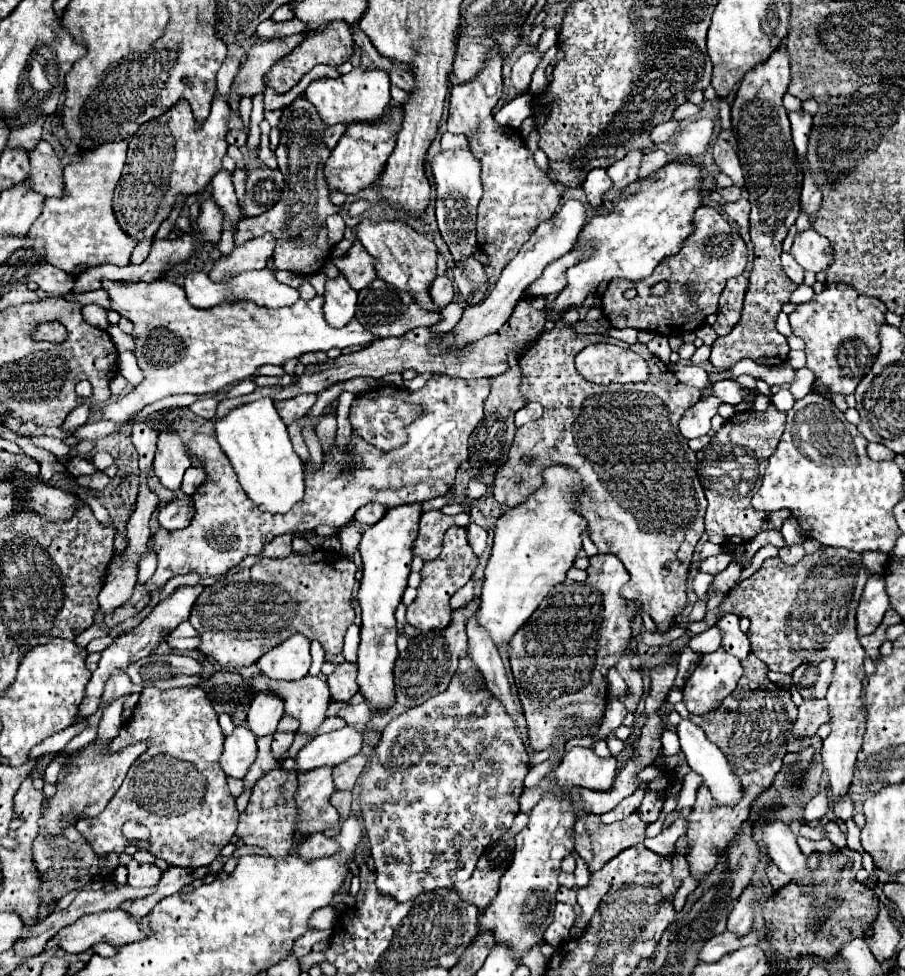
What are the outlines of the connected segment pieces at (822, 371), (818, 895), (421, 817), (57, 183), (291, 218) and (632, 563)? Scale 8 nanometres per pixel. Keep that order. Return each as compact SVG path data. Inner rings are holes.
M836 282L826 284L810 302L798 304L788 318L794 334L806 342L806 366L816 374L816 380L834 394L854 394L880 352L878 332L886 324L886 306L878 298L856 292L850 284Z
M840 850L820 852L820 864L814 870L808 890L802 890L798 886L800 882L794 880L764 902L766 938L780 958L796 960L812 954L824 960L834 960L846 942L864 936L866 930L872 928L878 918L878 898L848 872L852 864L852 858Z
M474 666L468 672L464 672L464 676L454 676L450 686L440 692L438 696L432 696L430 700L426 700L424 704L406 710L404 714L396 716L384 730L382 730L382 738L376 746L376 754L370 760L368 770L362 776L362 790L360 790L360 812L362 812L362 822L364 822L364 830L366 836L370 838L370 846L372 846L372 856L376 862L376 886L400 900L406 902L412 896L418 896L420 892L430 892L434 888L446 888L450 884L456 882L464 882L472 876L476 862L480 858L480 854L486 850L486 846L490 842L494 842L496 838L500 838L510 826L514 816L518 814L518 798L520 792L524 790L524 776L528 774L530 762L528 762L528 752L524 748L524 742L520 738L520 730L516 726L516 722L512 720L512 716L506 712L506 708L498 702L498 698L492 696L492 692L486 688L486 680L482 676L482 672Z
M38 142L38 146L28 154L28 158L30 158L30 174L26 182L42 196L44 194L62 196L64 192L62 166L52 146L48 142Z
M296 98L282 114L282 120L278 124L282 136L280 144L276 148L278 158L278 170L284 174L284 180L288 182L284 186L284 192L274 208L268 212L256 216L256 218L244 218L238 224L238 232L234 236L234 244L242 246L244 242L272 234L276 238L274 248L274 268L296 272L300 268L300 276L316 274L324 268L328 262L328 236L326 236L326 218L330 214L338 212L338 206L330 202L328 196L328 184L324 180L324 164L330 156L330 150L324 148L322 134L324 124L312 108L312 104L306 98Z
M560 318L554 328L544 332L536 341L536 346L528 348L520 358L520 392L528 402L540 402L544 406L544 416L516 430L508 462L496 471L492 494L498 504L512 508L540 488L540 474L550 464L564 464L580 472L584 480L580 512L590 522L590 538L600 552L618 556L630 574L630 580L622 586L620 596L626 600L640 600L642 610L652 616L658 632L666 634L688 604L688 570L694 548L704 532L706 496L696 474L696 454L688 448L688 440L678 430L678 420L692 404L700 400L702 390L678 384L676 376L666 372L660 360L656 360L656 364L650 368L654 384L596 386L578 374L574 363L576 355L584 347L595 343L595 334L577 334L572 326L565 325Z

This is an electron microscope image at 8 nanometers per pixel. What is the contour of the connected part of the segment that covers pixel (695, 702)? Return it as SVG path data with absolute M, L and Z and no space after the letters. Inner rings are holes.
M718 648L712 654L704 654L694 674L686 680L684 704L692 714L708 714L712 706L732 694L742 676L740 660Z

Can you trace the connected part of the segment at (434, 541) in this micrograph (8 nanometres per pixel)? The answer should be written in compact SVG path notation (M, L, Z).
M440 510L424 512L420 518L420 532L412 548L414 556L420 556L424 562L436 560L442 550L442 538L446 530L452 526L468 526L468 524L470 524L470 514L466 512L456 516L446 516Z

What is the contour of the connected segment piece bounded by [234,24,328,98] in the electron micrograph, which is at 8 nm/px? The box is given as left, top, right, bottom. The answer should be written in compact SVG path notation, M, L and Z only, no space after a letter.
M320 24L316 30L310 30L306 34L292 34L288 38L268 38L268 40L258 40L246 60L242 62L236 78L234 78L234 90L240 98L254 98L256 94L264 92L264 82L262 76L284 56L288 56L294 48L298 48L308 34L322 32L328 24Z

